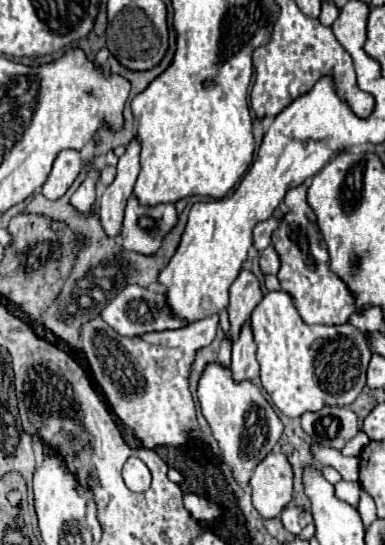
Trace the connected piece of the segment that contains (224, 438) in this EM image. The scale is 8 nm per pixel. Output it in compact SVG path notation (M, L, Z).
M218 363L208 365L198 383L198 399L202 401L202 413L218 441L224 463L230 467L232 477L238 485L246 485L256 465L272 451L282 435L282 421L278 419L272 405L262 397L254 383L234 383L232 373Z

